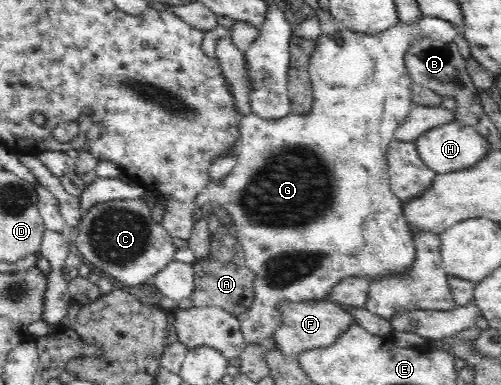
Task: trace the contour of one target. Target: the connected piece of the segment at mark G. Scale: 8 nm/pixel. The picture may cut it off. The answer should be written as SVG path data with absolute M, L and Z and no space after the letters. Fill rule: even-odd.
M426 17L424 21L418 25L406 25L402 22L396 25L395 28L388 29L384 33L376 33L374 35L363 32L352 32L345 29L338 31L334 35L320 35L316 51L309 59L309 76L311 77L311 86L313 87L313 104L308 114L296 115L288 114L282 119L271 120L258 117L256 114L244 115L239 125L240 139L236 147L236 161L233 171L228 174L223 180L216 184L214 180L208 181L207 188L199 193L194 201L196 210L205 203L214 203L216 206L222 206L227 210L227 213L232 217L235 236L238 238L245 253L246 265L253 273L253 299L245 313L240 317L240 331L242 332L244 341L247 344L266 343L266 339L272 339L275 333L279 331L281 325L285 321L283 317L282 303L302 303L311 300L323 300L324 295L329 295L331 289L340 283L346 277L360 277L363 275L371 282L380 277L381 274L395 271L402 273L404 269L408 269L408 265L412 265L412 259L416 246L412 241L411 227L407 224L403 201L392 193L389 173L387 169L388 148L395 139L394 133L400 124L408 117L411 105L414 103L411 96L411 87L413 81L409 76L408 70L404 63L404 53L408 49L408 45L418 39L421 33L424 33L428 38L434 38L444 43L452 43L454 38L461 33L462 29L456 24L446 21L438 17Z

